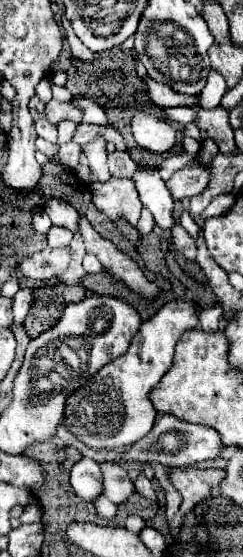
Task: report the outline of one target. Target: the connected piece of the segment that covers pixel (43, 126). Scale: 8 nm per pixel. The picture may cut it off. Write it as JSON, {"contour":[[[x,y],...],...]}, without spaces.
{"contour":[[[38,120],[34,123],[34,128],[39,137],[58,145],[58,131],[55,125],[52,125],[50,122],[45,120]]]}

